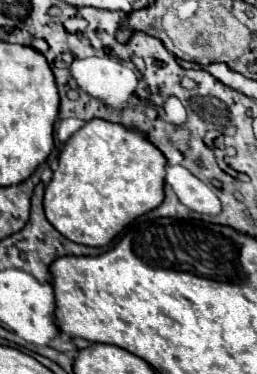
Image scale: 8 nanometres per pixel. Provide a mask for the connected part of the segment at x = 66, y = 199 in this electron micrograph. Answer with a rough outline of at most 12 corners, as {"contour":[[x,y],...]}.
{"contour":[[92,118],[44,194],[76,244],[106,246],[162,204],[166,156]]}

